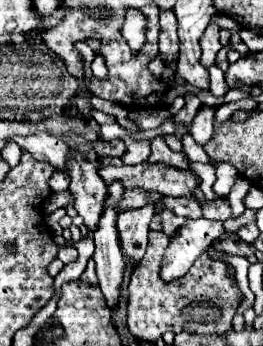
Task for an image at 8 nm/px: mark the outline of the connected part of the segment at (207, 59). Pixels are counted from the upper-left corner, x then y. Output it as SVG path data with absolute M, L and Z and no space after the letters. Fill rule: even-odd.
M210 24L204 32L204 36L200 38L200 46L202 46L202 62L204 68L210 68L216 64L216 54L222 48L222 44L218 42L218 26Z

